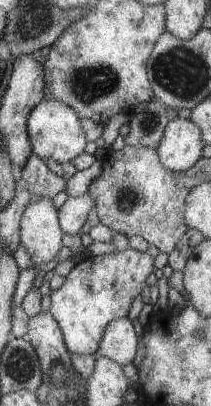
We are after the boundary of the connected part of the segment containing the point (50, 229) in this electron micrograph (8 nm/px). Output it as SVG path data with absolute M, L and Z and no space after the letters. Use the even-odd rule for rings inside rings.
M50 198L30 199L21 218L19 237L33 265L54 261L56 254L62 250L60 225L58 210Z

